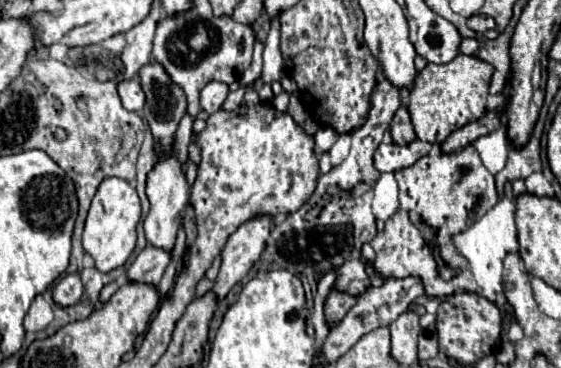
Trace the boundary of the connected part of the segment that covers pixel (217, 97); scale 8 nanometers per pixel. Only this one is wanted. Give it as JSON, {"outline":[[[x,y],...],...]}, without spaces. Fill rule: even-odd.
{"outline":[[[211,81],[203,87],[201,91],[201,107],[203,111],[207,111],[209,115],[217,113],[223,105],[223,101],[227,99],[227,93],[229,93],[229,87],[225,83],[219,83],[219,81]]]}

